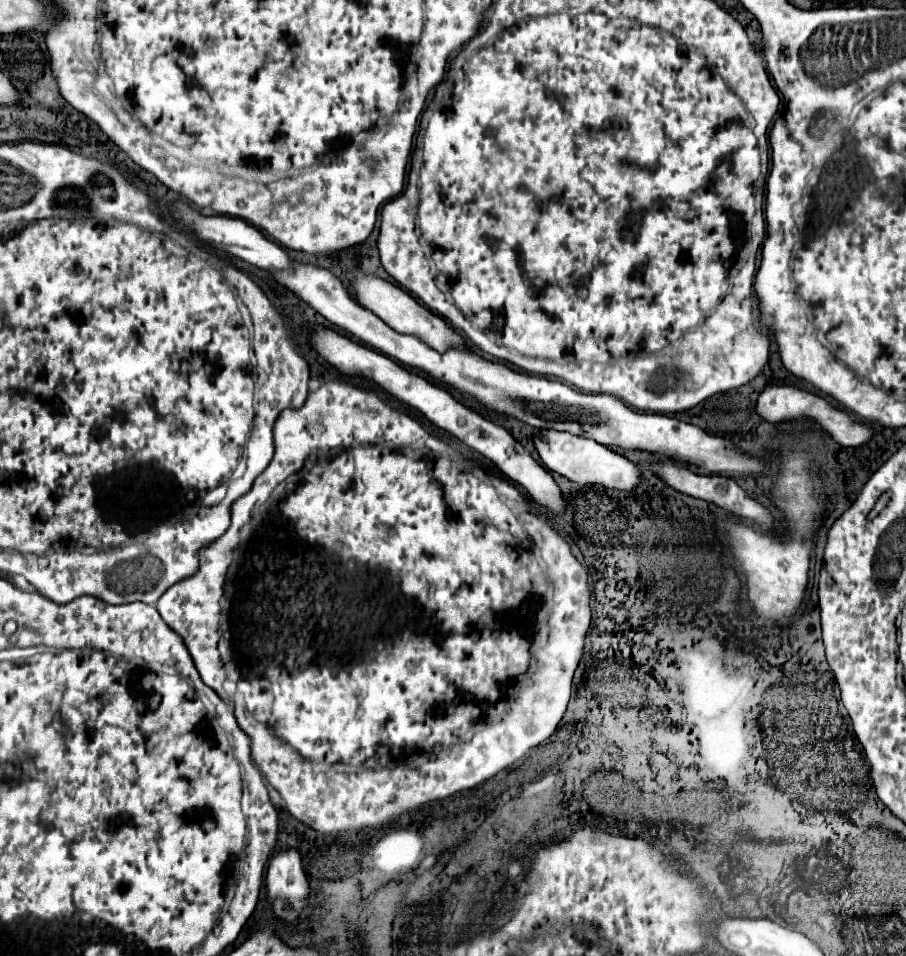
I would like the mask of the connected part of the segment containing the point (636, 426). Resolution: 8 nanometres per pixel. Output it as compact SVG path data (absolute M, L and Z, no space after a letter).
M293 262L285 272L273 272L273 278L305 300L311 308L315 308L321 316L325 316L333 326L347 330L355 338L363 340L367 346L379 350L381 354L395 358L407 366L415 366L429 376L455 386L457 390L477 398L479 402L505 412L521 422L527 422L535 428L555 428L563 432L571 432L575 436L597 440L603 446L617 446L623 450L641 450L657 456L667 456L673 462L687 462L699 468L709 470L711 474L763 474L765 462L753 454L739 450L731 440L721 436L709 436L699 426L681 422L677 418L669 418L663 414L645 414L627 408L621 400L607 394L583 394L575 388L559 380L547 380L541 376L529 376L521 372L513 372L503 364L489 362L477 354L463 350L447 350L437 352L429 348L415 336L405 336L389 328L379 316L371 310L363 308L355 302L343 282L325 268L313 264Z

